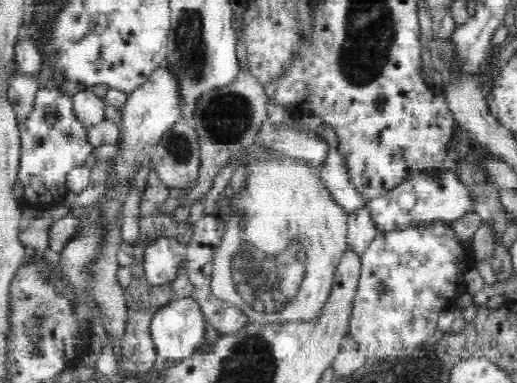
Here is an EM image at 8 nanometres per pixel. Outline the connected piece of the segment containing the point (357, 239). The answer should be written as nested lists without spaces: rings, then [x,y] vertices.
[[[362,207],[349,213],[347,250],[360,256],[374,240],[379,232],[370,223],[370,213],[368,207]]]

